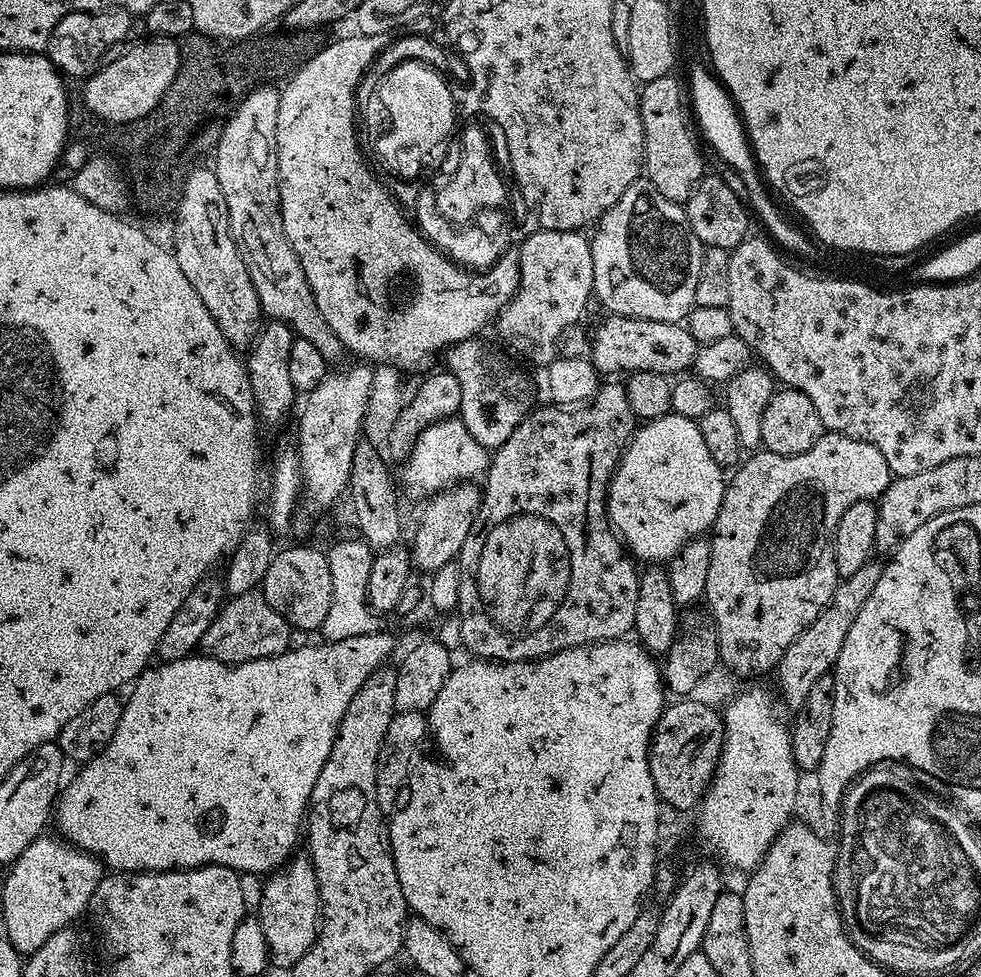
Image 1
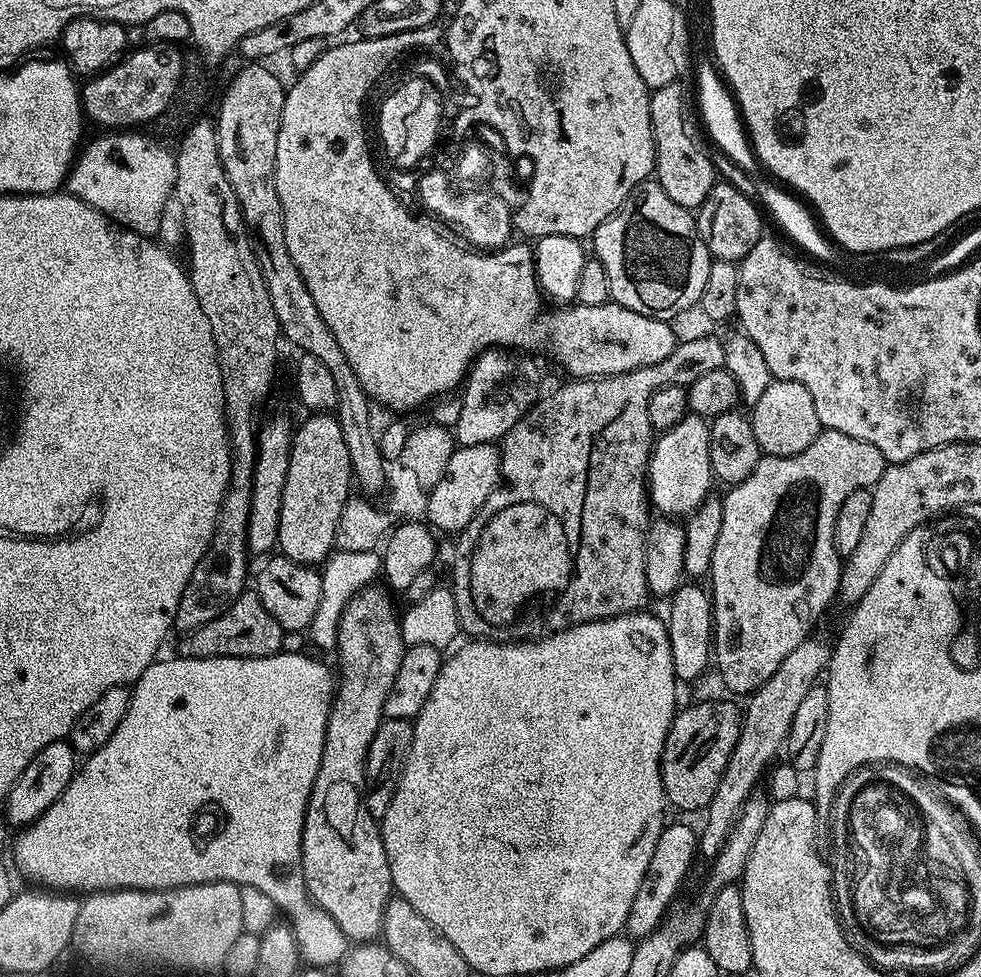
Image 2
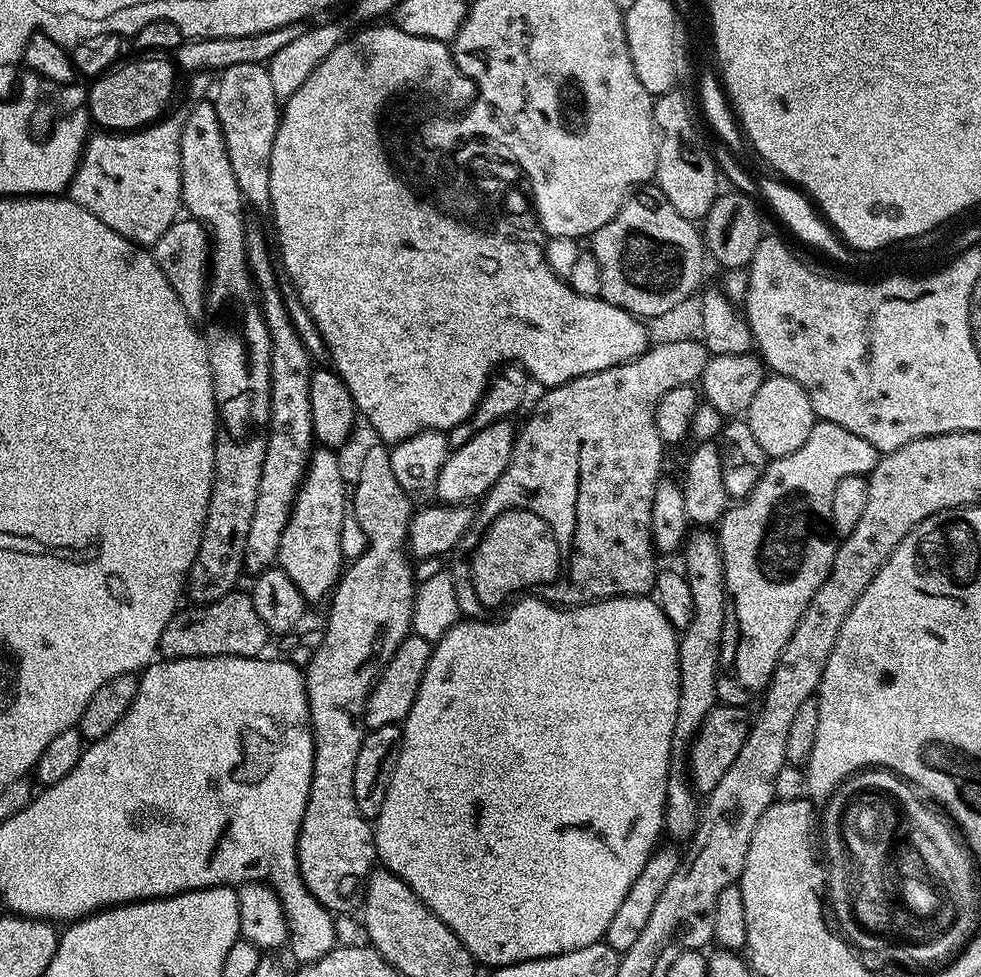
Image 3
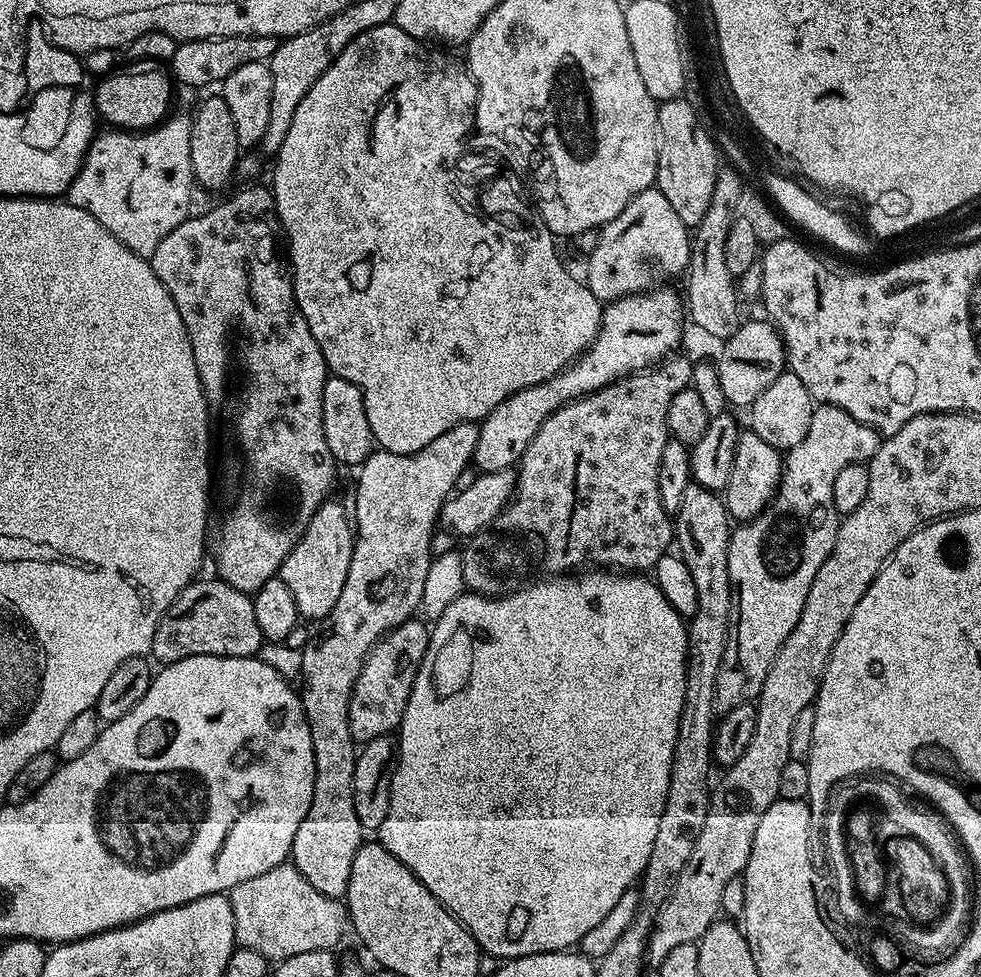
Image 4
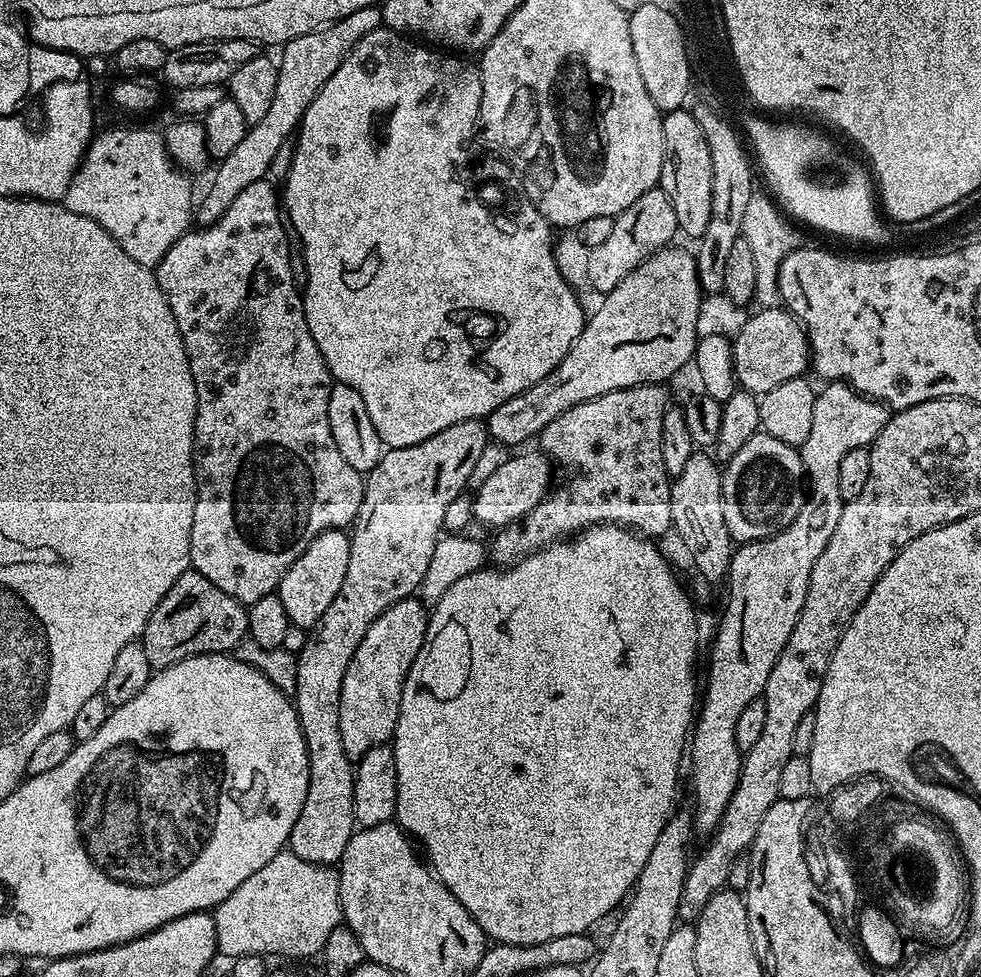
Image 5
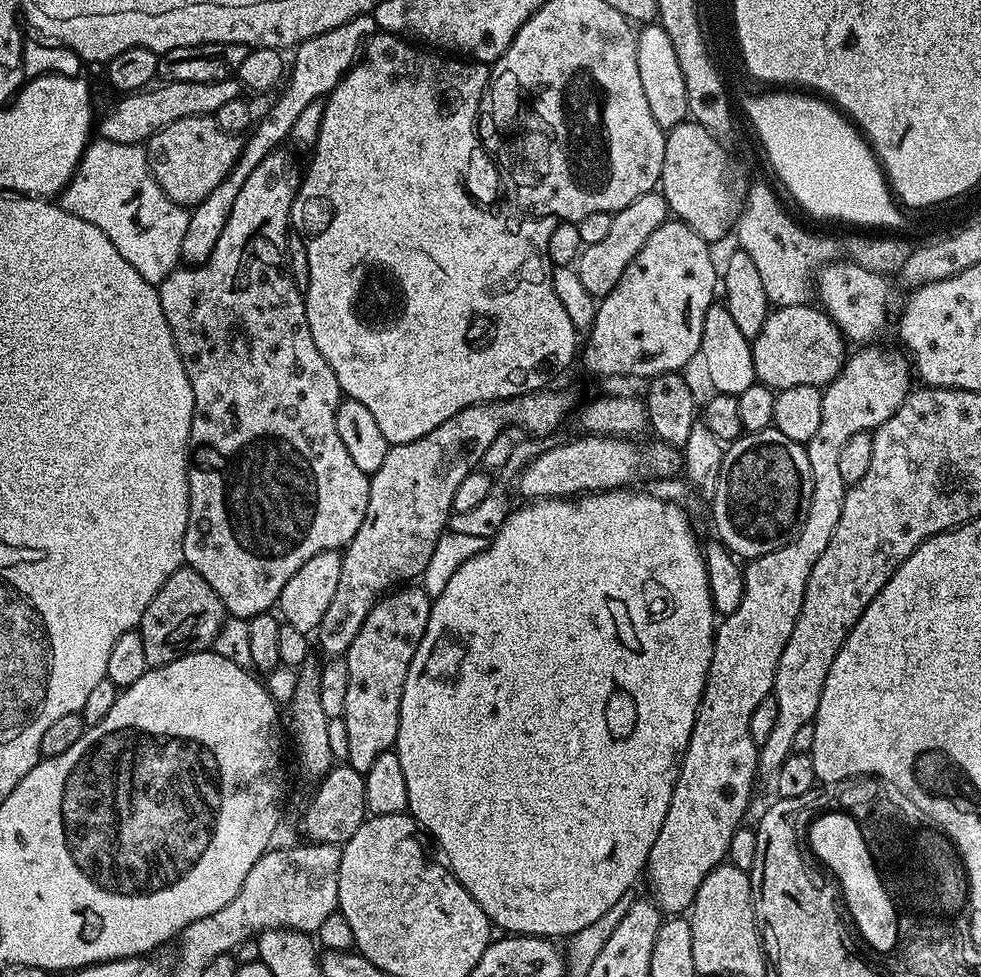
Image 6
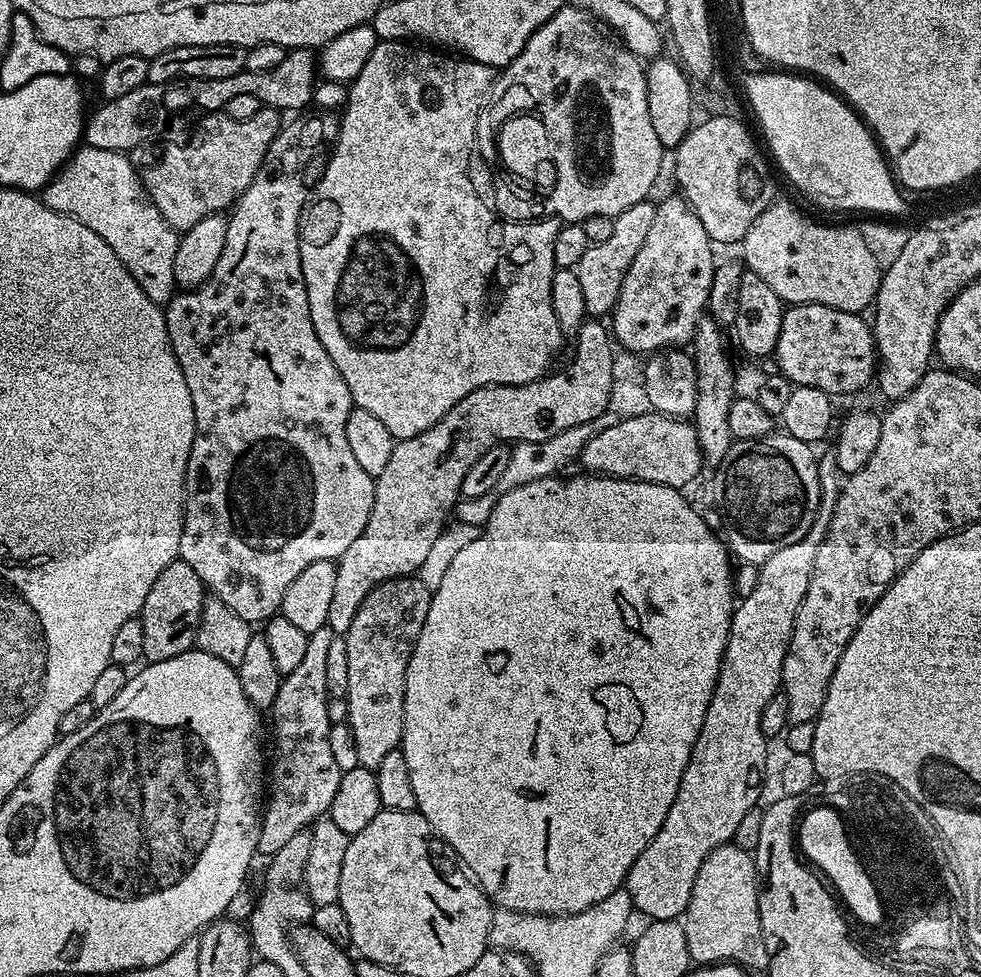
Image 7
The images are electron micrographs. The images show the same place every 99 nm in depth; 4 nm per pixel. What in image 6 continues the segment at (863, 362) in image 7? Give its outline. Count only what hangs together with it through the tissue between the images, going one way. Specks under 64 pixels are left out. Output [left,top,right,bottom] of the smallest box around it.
[751,303,846,389]

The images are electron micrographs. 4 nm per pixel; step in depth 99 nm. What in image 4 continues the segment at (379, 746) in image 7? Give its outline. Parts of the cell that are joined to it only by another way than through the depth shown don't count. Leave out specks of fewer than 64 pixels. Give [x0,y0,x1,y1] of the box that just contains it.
[348,618,429,745]

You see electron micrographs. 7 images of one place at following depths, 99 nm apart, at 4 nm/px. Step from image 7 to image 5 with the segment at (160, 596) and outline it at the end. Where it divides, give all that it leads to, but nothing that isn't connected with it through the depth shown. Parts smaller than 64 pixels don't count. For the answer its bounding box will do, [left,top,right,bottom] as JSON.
[142,570,248,670]

